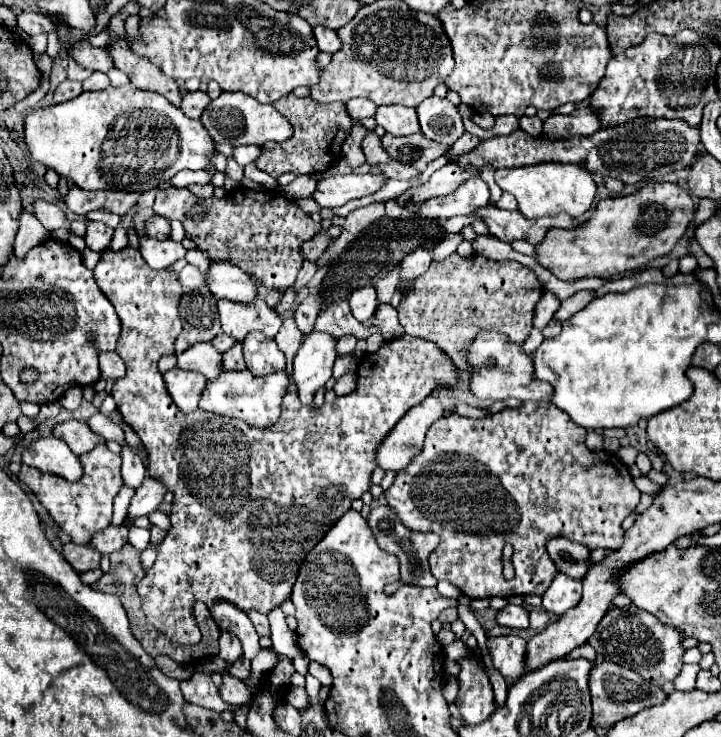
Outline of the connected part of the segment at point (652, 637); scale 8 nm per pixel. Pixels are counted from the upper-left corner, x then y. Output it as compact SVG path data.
M612 607L604 619L598 623L594 635L588 639L588 643L596 649L598 657L596 661L612 661L616 665L628 667L648 679L650 683L656 683L662 687L666 681L674 681L676 675L682 669L682 633L674 627L662 625L654 615L650 615L644 609L638 607Z

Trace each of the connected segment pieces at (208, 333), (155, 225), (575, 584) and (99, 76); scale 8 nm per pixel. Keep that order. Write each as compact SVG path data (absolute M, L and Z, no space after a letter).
M206 285L182 295L180 317L182 317L184 329L176 339L176 353L182 353L196 343L210 341L220 333L216 299L212 297Z
M154 215L154 217L150 217L144 223L144 229L146 229L146 235L148 237L168 239L168 235L170 235L170 221L164 219L164 217L160 217L160 215Z
M560 573L542 595L542 605L548 613L564 615L568 609L580 603L580 597L582 597L582 581Z
M92 73L92 77L88 77L82 87L84 91L92 91L92 89L106 89L110 85L110 79L106 73Z

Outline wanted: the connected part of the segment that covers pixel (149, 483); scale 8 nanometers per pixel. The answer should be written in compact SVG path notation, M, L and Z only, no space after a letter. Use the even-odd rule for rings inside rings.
M146 477L144 483L136 489L136 495L130 501L130 507L128 507L128 523L132 519L136 519L136 517L150 515L162 503L164 495L166 495L166 487L162 483L158 483L156 479Z

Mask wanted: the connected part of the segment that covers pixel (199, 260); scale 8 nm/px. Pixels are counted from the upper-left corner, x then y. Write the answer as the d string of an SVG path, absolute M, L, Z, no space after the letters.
M192 249L192 251L188 251L188 253L186 253L186 261L188 261L190 265L198 267L198 269L202 271L202 275L206 275L206 271L208 271L208 267L210 267L210 263L212 263L200 249Z

